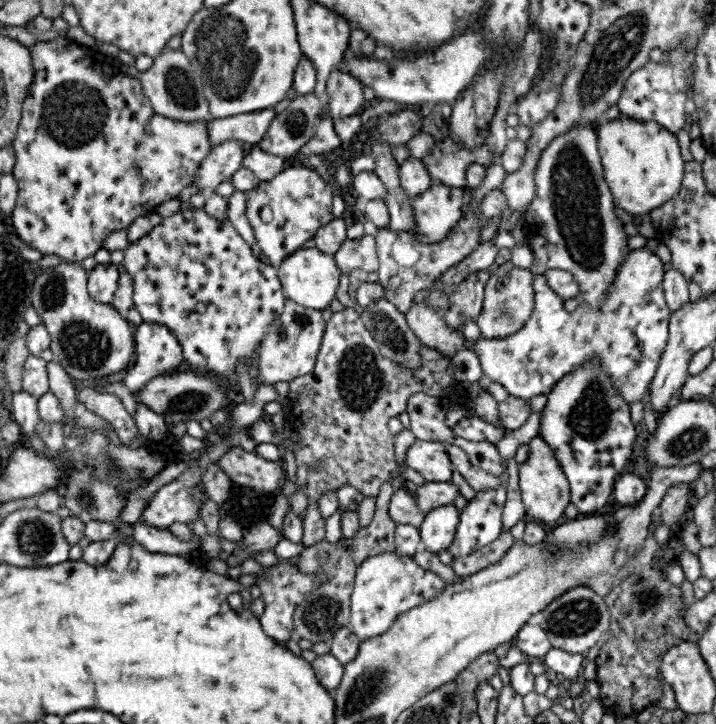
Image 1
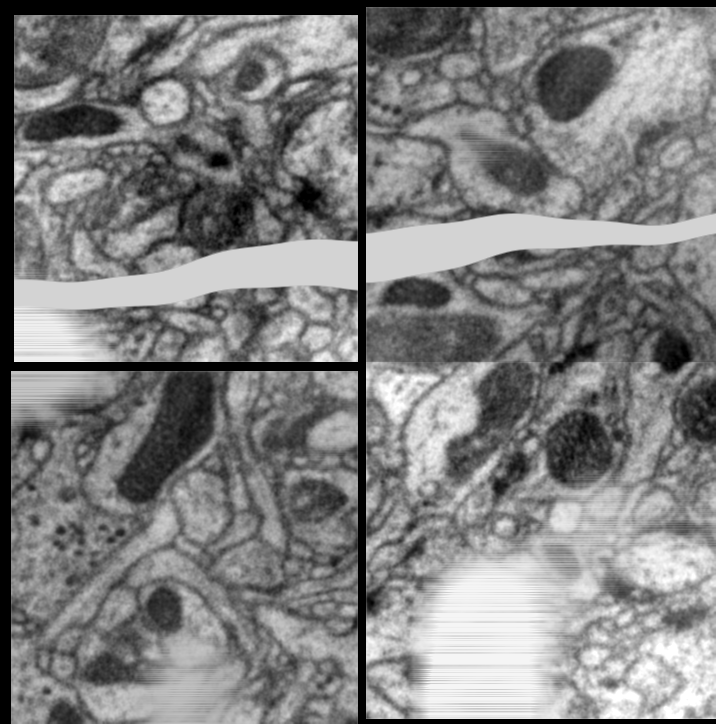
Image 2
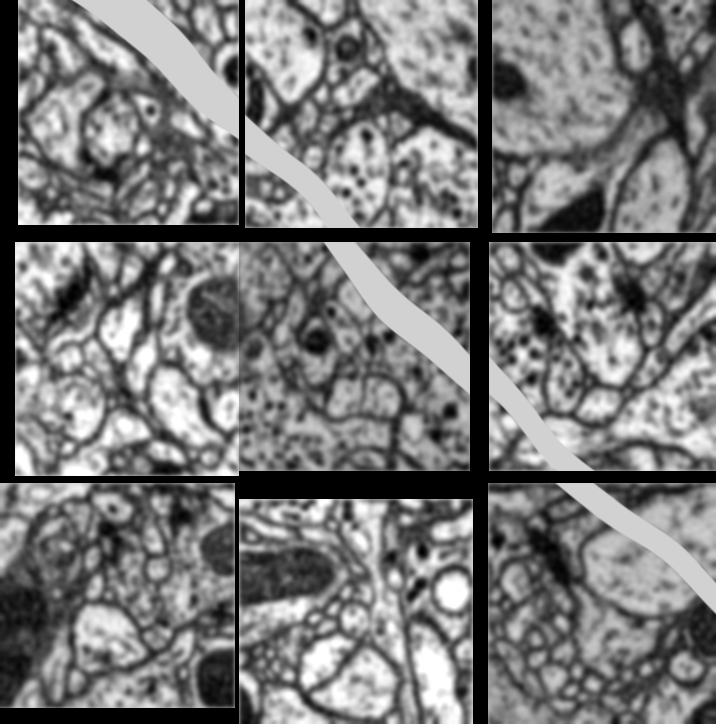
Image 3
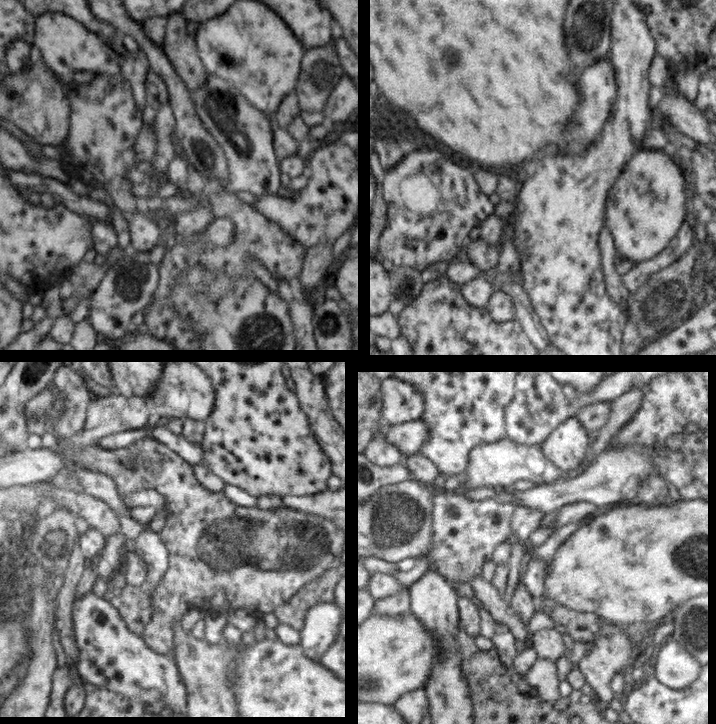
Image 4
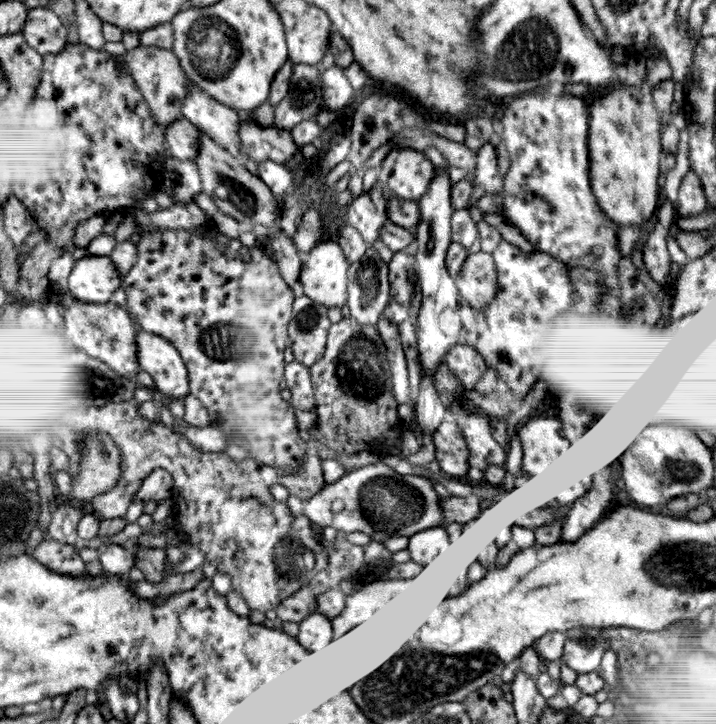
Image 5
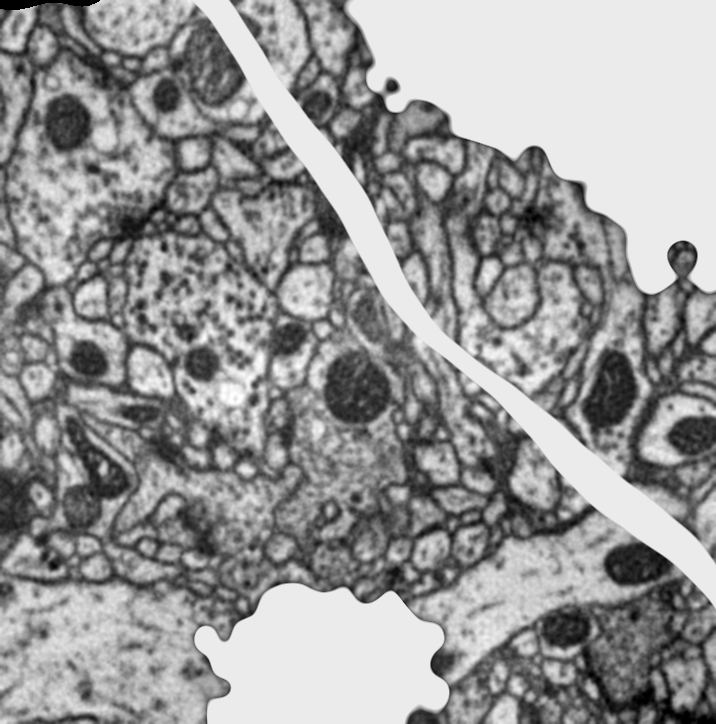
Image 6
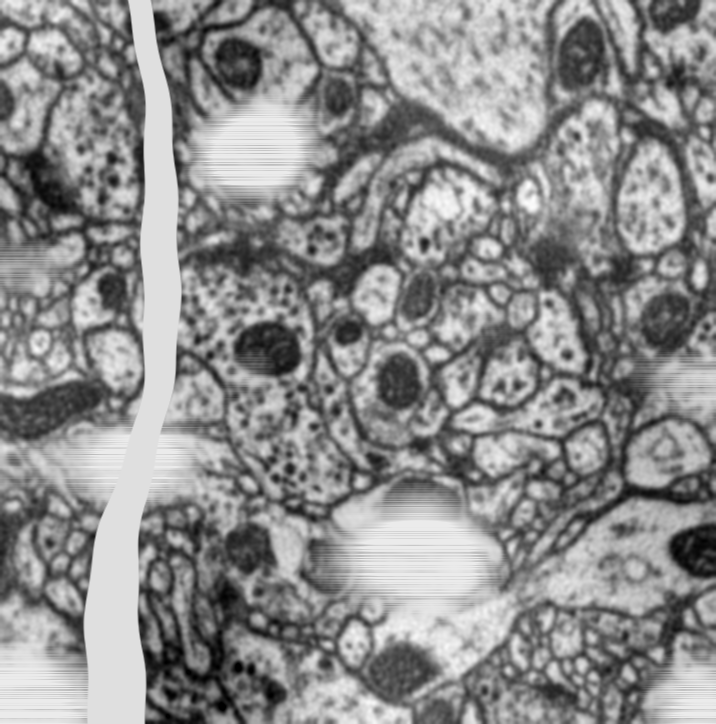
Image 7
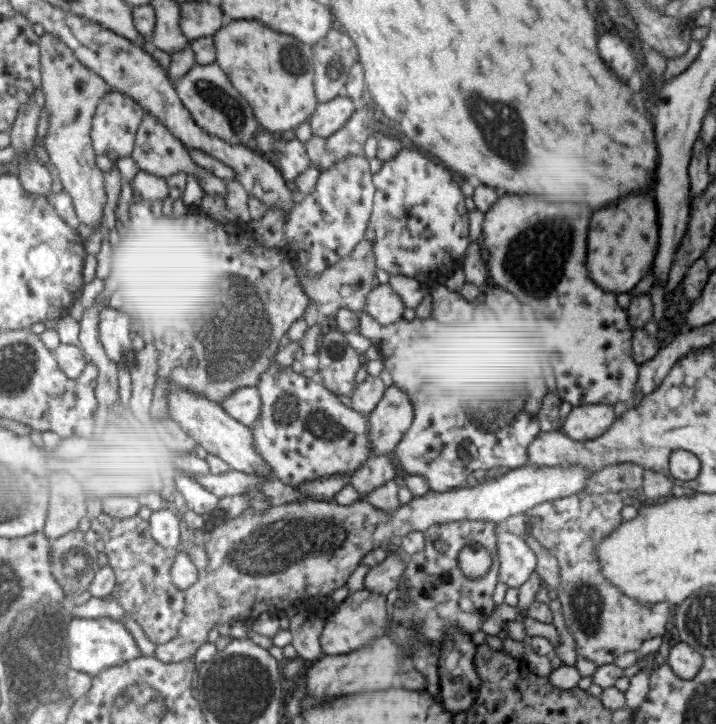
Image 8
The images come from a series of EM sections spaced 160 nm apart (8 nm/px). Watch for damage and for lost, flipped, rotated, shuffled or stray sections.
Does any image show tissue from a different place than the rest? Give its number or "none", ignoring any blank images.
2

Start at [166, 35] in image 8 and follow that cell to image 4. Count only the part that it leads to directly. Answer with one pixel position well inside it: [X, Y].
[177, 45]

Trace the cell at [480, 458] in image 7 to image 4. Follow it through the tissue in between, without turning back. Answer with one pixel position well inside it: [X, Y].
[501, 464]

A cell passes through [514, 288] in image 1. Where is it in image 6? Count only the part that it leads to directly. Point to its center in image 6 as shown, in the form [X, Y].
[513, 300]

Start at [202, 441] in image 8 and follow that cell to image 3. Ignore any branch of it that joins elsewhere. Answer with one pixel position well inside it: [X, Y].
[177, 407]

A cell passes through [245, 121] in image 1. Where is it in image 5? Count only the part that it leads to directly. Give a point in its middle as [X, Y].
[181, 139]

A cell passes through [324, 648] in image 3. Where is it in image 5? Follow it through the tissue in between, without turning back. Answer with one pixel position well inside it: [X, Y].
[314, 632]

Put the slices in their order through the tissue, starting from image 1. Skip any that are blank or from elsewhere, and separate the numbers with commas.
1, 6, 5, 7, 4, 3, 8

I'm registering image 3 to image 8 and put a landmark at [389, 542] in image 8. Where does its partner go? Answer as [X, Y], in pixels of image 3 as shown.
[371, 572]

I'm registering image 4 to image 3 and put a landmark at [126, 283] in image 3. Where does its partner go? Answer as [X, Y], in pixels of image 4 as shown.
[122, 266]

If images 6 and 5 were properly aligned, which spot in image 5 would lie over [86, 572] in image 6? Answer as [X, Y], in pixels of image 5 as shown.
[89, 552]

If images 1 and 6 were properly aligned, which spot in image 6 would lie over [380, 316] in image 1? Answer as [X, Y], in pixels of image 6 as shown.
[369, 325]

